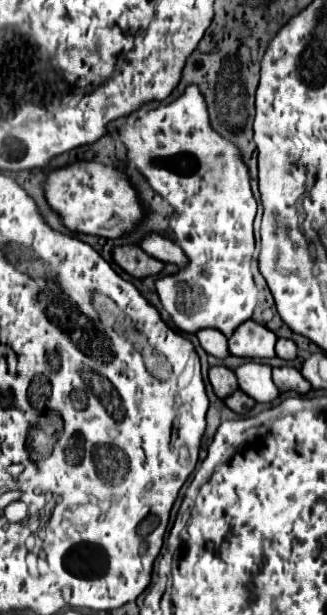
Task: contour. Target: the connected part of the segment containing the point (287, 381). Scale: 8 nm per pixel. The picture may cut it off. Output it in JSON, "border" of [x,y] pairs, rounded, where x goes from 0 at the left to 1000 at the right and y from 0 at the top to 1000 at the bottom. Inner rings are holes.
{"border":[[[859,595],[859,598],[835,598],[835,621],[859,637],[878,634],[908,634],[920,641],[951,634],[951,624],[920,611],[920,605],[896,595]]]}

